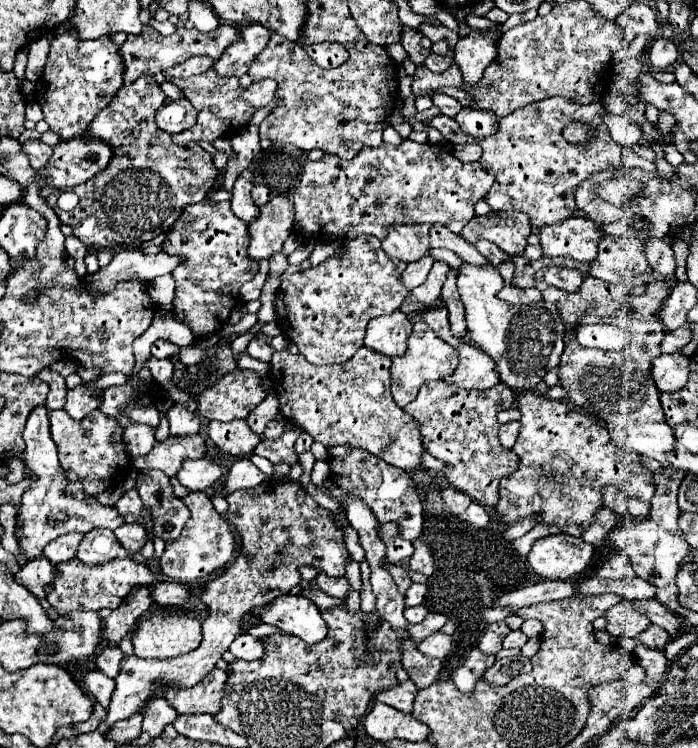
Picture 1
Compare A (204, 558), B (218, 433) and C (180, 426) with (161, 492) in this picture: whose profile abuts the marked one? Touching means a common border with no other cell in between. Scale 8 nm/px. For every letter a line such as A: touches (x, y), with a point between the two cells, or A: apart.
A: touches (185, 522)
B: apart
C: apart

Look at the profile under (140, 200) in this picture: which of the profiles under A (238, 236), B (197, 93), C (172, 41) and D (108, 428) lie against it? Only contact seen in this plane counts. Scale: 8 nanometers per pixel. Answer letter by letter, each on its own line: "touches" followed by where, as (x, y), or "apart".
A: touches (182, 211)
B: touches (181, 144)
C: touches (138, 77)
D: apart

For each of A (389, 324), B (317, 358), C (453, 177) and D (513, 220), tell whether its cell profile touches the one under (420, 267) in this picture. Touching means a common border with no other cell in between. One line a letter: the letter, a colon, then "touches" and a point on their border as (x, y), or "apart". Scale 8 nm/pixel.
A: apart
B: touches (401, 278)
C: apart
D: apart

